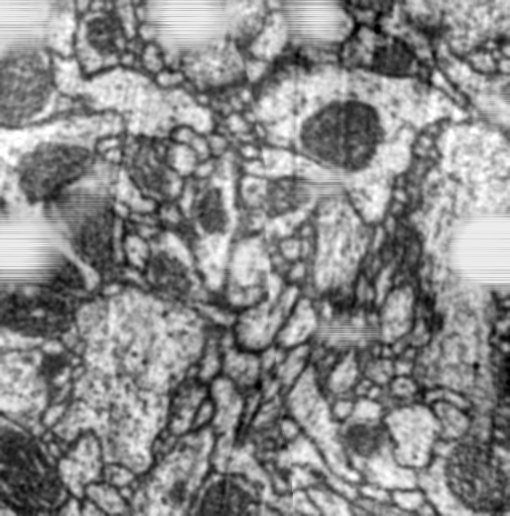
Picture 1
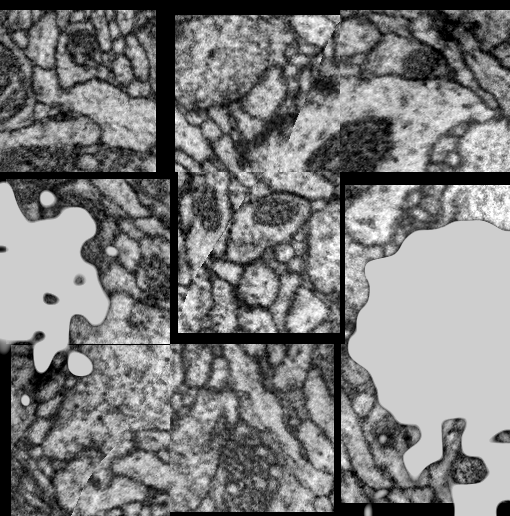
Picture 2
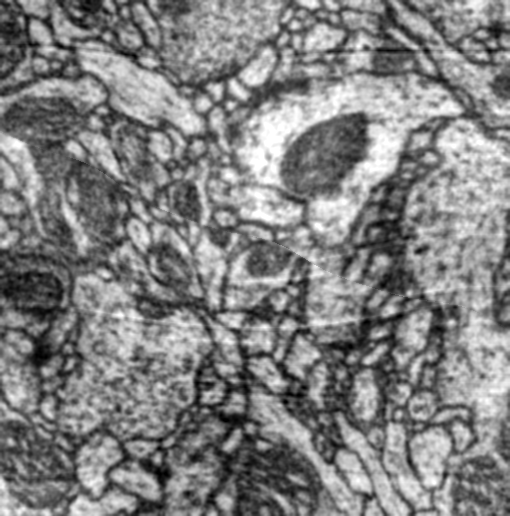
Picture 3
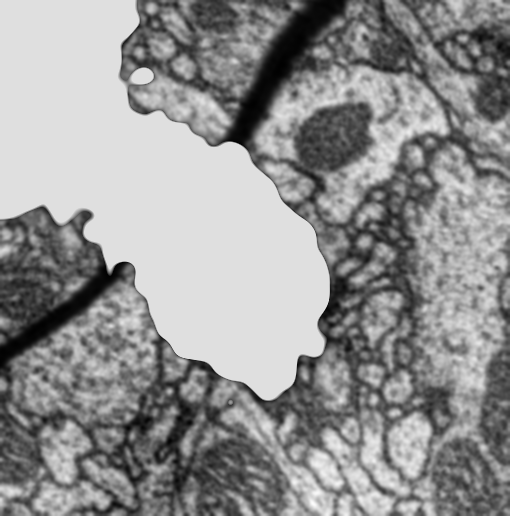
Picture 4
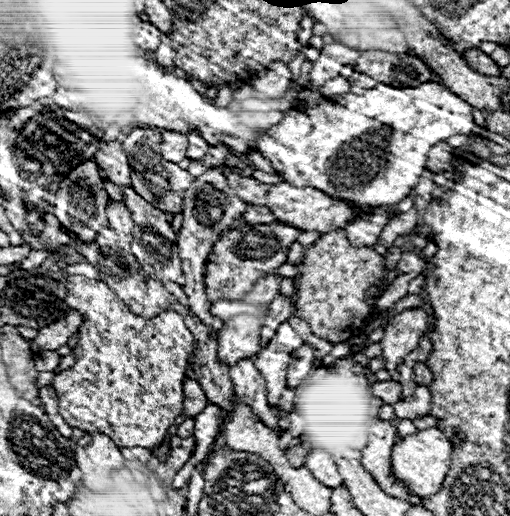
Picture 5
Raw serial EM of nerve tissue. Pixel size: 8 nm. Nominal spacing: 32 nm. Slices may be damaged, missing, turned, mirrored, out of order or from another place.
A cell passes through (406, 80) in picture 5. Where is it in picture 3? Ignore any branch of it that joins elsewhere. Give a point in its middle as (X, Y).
(364, 51)

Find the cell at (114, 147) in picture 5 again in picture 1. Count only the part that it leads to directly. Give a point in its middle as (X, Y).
(115, 178)

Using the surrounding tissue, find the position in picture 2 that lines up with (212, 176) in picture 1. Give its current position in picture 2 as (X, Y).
(207, 174)

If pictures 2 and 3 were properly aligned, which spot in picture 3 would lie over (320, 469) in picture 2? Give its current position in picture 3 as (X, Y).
(356, 491)

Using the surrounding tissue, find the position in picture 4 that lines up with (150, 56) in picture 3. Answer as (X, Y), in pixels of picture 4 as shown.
(187, 65)

